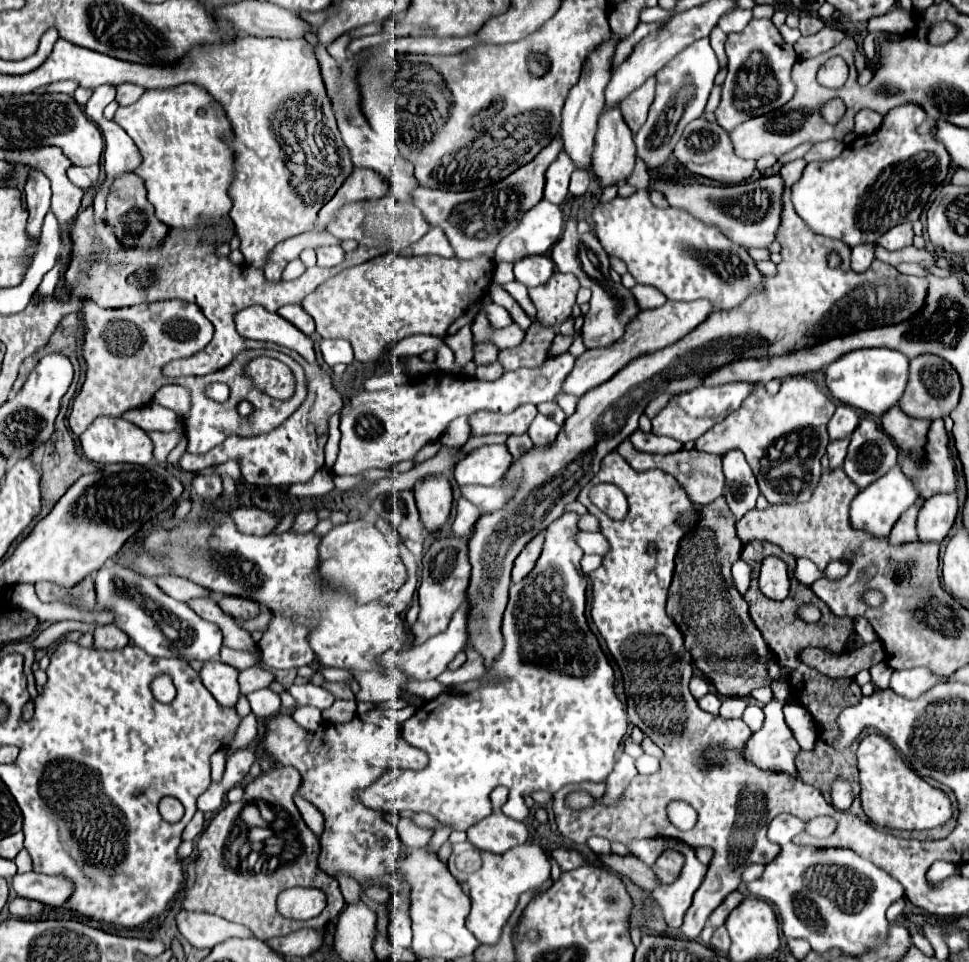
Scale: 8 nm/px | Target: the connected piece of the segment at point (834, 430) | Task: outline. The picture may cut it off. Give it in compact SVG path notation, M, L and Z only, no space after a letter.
M839 403L835 415L829 421L829 437L831 439L843 439L849 437L859 425L859 415L853 407Z

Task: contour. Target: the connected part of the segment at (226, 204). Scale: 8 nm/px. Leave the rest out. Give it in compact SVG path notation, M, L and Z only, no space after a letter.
M183 83L163 91L145 91L139 101L127 107L119 107L113 121L129 133L135 141L143 161L135 173L145 181L147 199L155 207L155 217L167 227L185 229L185 231L205 231L199 235L203 245L221 245L229 243L233 231L229 229L227 215L233 207L229 197L229 187L235 177L235 153L231 149L231 123L221 105L213 105L213 97L203 88L193 83Z

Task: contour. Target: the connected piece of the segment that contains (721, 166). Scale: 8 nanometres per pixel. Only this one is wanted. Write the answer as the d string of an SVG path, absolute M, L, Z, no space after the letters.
M699 117L695 121L691 121L679 143L675 145L675 151L673 155L695 175L701 175L701 177L707 177L711 181L719 181L719 183L725 183L725 185L737 185L737 183L743 183L751 177L753 169L755 169L755 161L749 161L749 159L741 159L733 153L733 145L731 145L731 139L727 135L725 129L721 129L717 123L709 123L707 119Z

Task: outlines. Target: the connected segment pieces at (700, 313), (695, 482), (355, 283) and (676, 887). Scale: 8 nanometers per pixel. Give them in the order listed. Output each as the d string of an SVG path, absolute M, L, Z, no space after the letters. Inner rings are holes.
M697 299L697 301L689 301L689 303L687 301L675 301L675 303L667 301L663 307L641 311L637 315L637 319L633 319L629 323L625 337L621 341L617 341L617 345L611 345L609 349L587 349L581 357L577 357L573 371L567 375L567 379L561 385L561 393L575 395L577 399L583 397L587 391L609 381L631 359L645 355L645 353L653 353L657 349L663 349L663 347L679 341L681 337L689 335L699 323L703 323L709 317L711 311L713 311L713 305L709 305L709 301L705 301L705 299ZM673 313L675 313L675 319L673 319Z
M623 441L617 447L617 453L623 455L625 461L629 461L629 465L635 471L647 471L647 469L661 469L669 475L673 475L677 479L677 483L685 489L689 501L693 505L707 505L711 501L715 501L725 487L725 475L723 475L723 467L721 467L721 457L719 455L711 455L711 453L703 453L697 449L691 451L677 451L677 453L669 453L669 455L653 455L653 453L641 453L637 449L633 449L631 441Z
M387 253L363 265L345 269L337 277L325 281L301 301L301 307L315 319L317 333L323 339L329 337L347 339L353 345L355 361L377 363L381 357L385 357L387 347L403 337L417 333L435 337L447 335L449 325L453 325L467 311L469 299L471 297L481 299L487 293L491 285L491 273L493 273L493 263L487 257L475 257L463 261L463 259L445 259L439 255L401 257L397 253Z
M667 839L665 847L681 853L685 857L685 865L681 869L679 879L675 883L671 883L671 885L657 887L653 891L653 897L657 899L667 925L671 929L679 929L681 923L683 923L685 911L691 907L691 897L693 897L693 893L697 891L697 887L701 885L701 881L703 881L703 877L707 873L707 865L703 865L695 857L695 849L689 847L687 843Z

